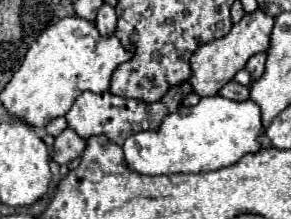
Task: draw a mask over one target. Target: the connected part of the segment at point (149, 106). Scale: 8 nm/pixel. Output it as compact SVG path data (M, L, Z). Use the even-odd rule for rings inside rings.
M188 81L170 87L168 93L158 99L156 103L148 103L142 99L126 99L126 97L118 97L112 95L110 91L106 93L82 93L72 109L66 115L68 127L72 127L72 131L76 131L84 141L96 137L96 135L106 135L110 143L124 143L124 139L128 139L128 135L134 135L136 131L152 131L152 127L156 127L156 123L160 123L160 119L164 119L164 115L170 115L172 111L178 111L182 105L182 99L192 91L192 85Z

